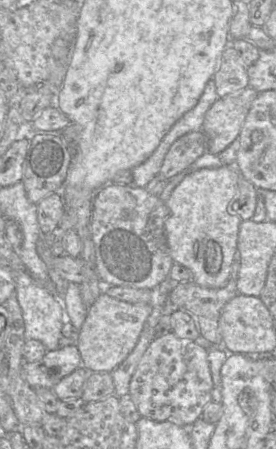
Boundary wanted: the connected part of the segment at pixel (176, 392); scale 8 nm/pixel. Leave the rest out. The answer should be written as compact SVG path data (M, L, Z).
M173 332L156 337L141 358L130 383L129 394L141 416L184 427L191 427L201 418L205 406L212 402L214 388L207 356L204 347L181 339Z

